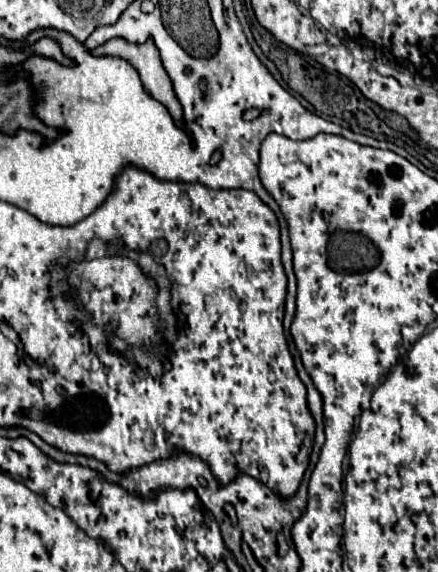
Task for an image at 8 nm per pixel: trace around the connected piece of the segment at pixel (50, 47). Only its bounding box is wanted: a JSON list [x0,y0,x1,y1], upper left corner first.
[28,37,72,65]

